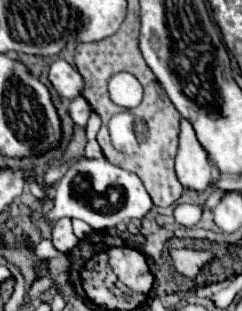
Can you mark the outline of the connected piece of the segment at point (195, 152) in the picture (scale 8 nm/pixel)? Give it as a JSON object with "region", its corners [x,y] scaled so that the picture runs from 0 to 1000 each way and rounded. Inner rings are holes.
{"region":[[[756,383],[740,428],[740,486],[723,505],[723,556],[740,588],[781,608],[839,621],[872,588],[872,518],[847,479],[814,460],[798,408]]]}

